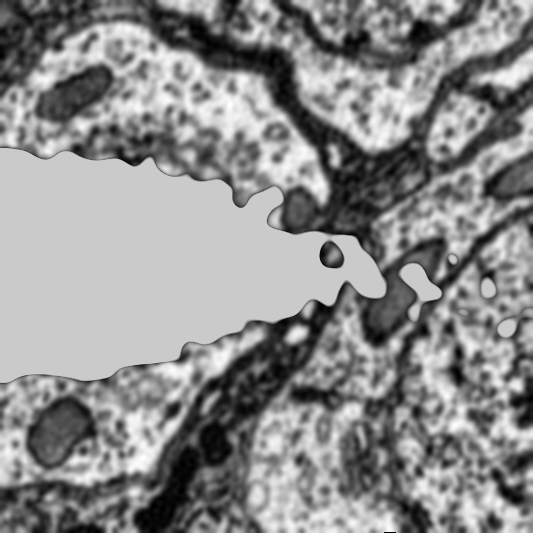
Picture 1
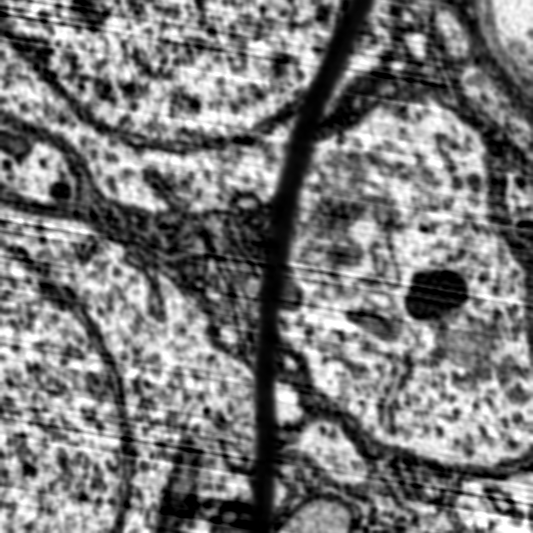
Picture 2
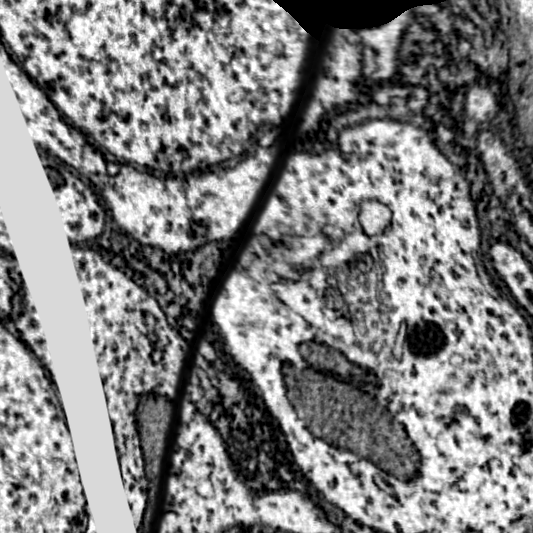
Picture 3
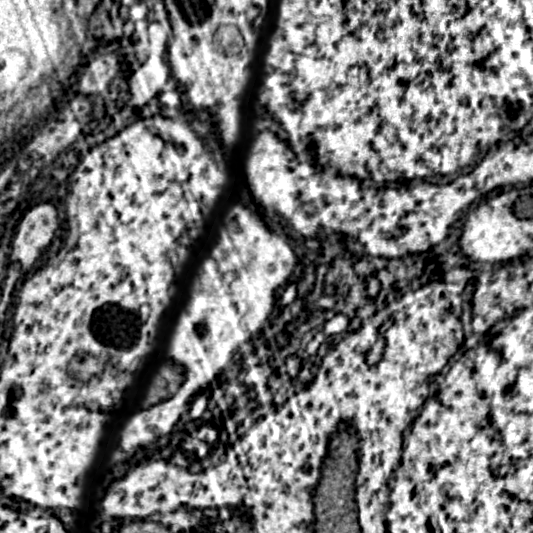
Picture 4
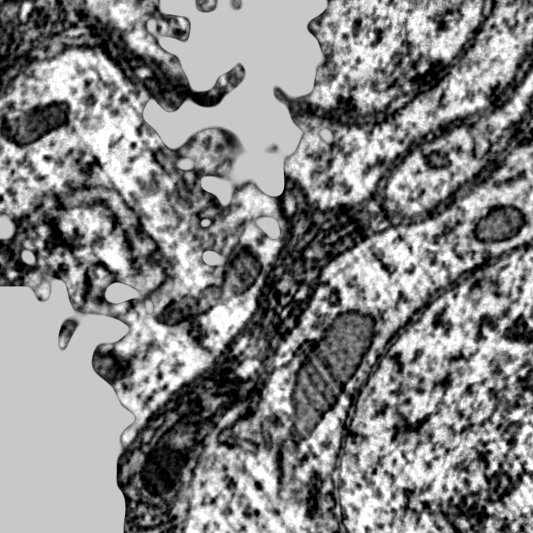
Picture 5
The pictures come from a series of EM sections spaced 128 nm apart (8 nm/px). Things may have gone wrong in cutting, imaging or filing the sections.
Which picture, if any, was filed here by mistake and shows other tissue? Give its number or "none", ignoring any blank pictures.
none

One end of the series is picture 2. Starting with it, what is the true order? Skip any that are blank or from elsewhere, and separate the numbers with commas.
2, 4, 3, 5, 1

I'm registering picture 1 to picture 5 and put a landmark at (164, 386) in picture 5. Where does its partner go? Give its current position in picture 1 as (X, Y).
(219, 352)

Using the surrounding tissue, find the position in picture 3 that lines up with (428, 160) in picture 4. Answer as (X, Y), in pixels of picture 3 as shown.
(123, 149)

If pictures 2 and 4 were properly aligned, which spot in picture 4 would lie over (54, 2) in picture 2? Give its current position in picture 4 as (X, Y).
(512, 58)

